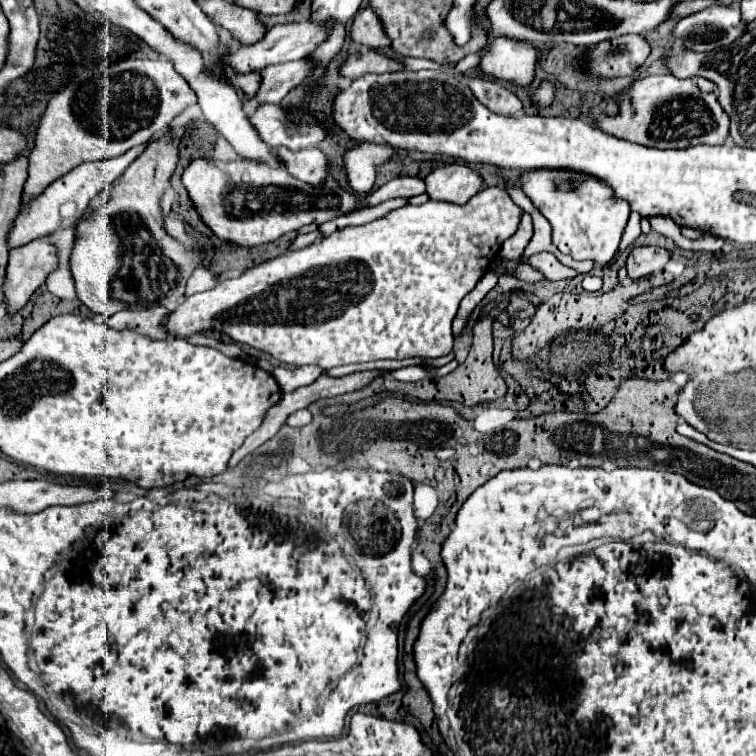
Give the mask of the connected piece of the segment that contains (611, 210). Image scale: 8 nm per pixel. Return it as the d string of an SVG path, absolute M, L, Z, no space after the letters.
M538 168L538 170L526 170L520 176L520 184L524 194L532 200L534 208L540 210L540 214L550 222L552 226L552 244L562 252L572 256L574 260L594 260L596 264L606 264L614 258L620 238L624 234L626 222L630 218L630 204L618 200L614 196L614 190L608 184L600 184L594 176L584 176L582 172L570 172L570 168Z

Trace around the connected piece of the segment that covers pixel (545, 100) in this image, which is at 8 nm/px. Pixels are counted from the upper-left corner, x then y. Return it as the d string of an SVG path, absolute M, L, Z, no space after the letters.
M546 82L540 84L540 88L534 92L534 98L536 98L538 104L548 106L552 102L552 98L554 98L554 86L552 84L546 84Z

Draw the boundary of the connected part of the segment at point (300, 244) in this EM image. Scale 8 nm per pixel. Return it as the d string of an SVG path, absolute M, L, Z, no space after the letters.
M314 230L314 232L310 232L310 234L300 234L292 244L290 244L290 248L288 248L288 252L294 252L294 250L302 250L302 248L306 248L306 246L310 246L310 244L314 244L316 240L320 240L320 232L318 230Z

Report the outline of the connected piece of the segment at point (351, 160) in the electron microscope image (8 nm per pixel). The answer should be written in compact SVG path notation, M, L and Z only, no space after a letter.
M360 142L352 150L344 152L342 170L350 188L358 194L370 192L378 168L390 162L394 156L398 156L394 148L374 142Z

